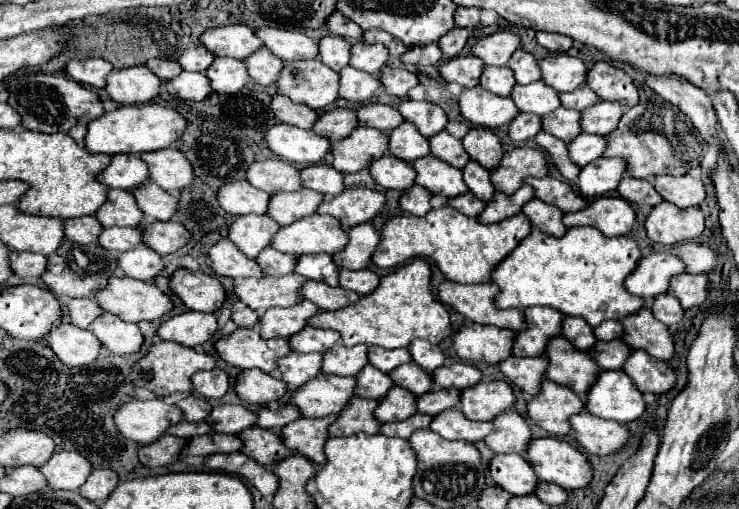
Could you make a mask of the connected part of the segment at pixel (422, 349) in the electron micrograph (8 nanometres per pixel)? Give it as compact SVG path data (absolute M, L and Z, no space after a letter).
M416 340L410 346L412 360L422 366L428 372L434 372L436 368L446 364L446 354L438 344L430 344L428 340Z

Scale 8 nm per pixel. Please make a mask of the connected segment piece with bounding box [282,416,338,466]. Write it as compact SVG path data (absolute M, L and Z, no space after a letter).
M328 416L328 418L300 418L288 426L282 428L284 434L284 444L292 450L298 450L306 458L310 458L314 464L324 466L326 464L326 454L324 454L324 444L328 440L328 428L332 422L336 422L338 416Z

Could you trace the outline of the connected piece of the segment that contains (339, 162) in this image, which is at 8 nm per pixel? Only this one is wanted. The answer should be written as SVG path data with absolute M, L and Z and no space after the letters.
M360 126L332 146L332 166L344 174L360 172L388 154L388 136L382 130Z

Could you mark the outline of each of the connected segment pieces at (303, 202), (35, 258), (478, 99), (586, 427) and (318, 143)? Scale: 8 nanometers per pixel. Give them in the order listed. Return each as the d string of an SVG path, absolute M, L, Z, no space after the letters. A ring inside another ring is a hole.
M296 190L296 192L280 192L272 194L272 206L268 208L268 216L280 216L276 222L280 226L288 226L296 220L302 220L306 216L316 214L318 206L322 204L324 196L316 190Z
M10 252L12 270L20 278L40 278L46 272L48 258L34 252Z
M480 86L464 90L464 94L458 98L458 102L460 102L462 116L468 122L489 129L500 128L500 126L512 122L520 114L520 110L516 108L516 104L510 96L502 98Z
M586 410L572 416L570 424L576 432L576 440L586 448L586 452L598 456L620 452L622 448L626 448L630 438L628 426L614 420L592 416Z
M278 124L266 134L268 148L292 164L314 164L314 160L324 160L330 154L330 140L316 134L314 130L302 130L290 124ZM290 158L312 158L312 162L290 160Z

